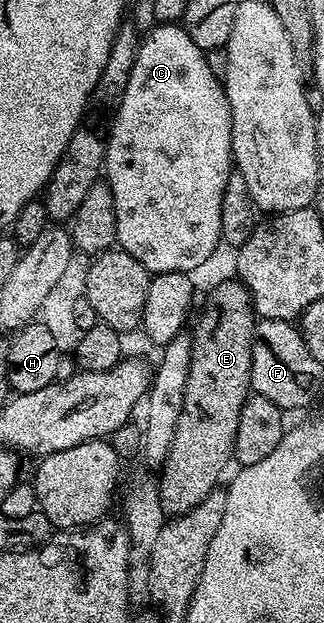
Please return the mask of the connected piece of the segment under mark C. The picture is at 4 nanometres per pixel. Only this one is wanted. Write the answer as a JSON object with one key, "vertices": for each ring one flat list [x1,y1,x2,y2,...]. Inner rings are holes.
{"vertices":[[156,24,151,30,147,31,140,39,140,47,136,53,134,60,134,68,130,72,130,80,126,84,126,92,122,96,122,104,118,108,115,118,112,120,112,133,108,135,108,151,106,152,106,160,104,161,104,174,110,192,114,192,114,216,116,217,116,241,119,249,125,250,130,256,134,256,134,260,138,260,138,264,142,264,148,269,149,275,155,276,165,274,166,272,182,272,183,274,192,274,196,269,211,256,216,250,216,245,221,245,222,239,222,192,226,192,226,180,234,173,234,159,232,156,232,117,230,116,230,104,228,97,224,91,224,84,221,79,214,76,214,72,210,72,210,64,208,63,208,55,205,51,198,48,198,44,194,44,194,40,190,40,190,36,184,31,183,25,180,24]]}

